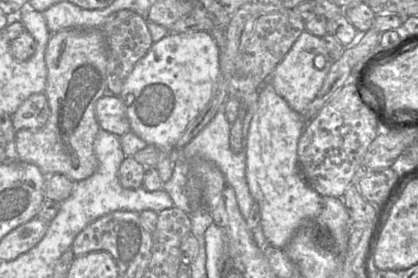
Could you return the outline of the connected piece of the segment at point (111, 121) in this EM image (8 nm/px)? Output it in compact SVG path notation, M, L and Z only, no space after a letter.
M119 96L101 97L96 102L95 112L101 129L118 137L131 131L127 108Z

